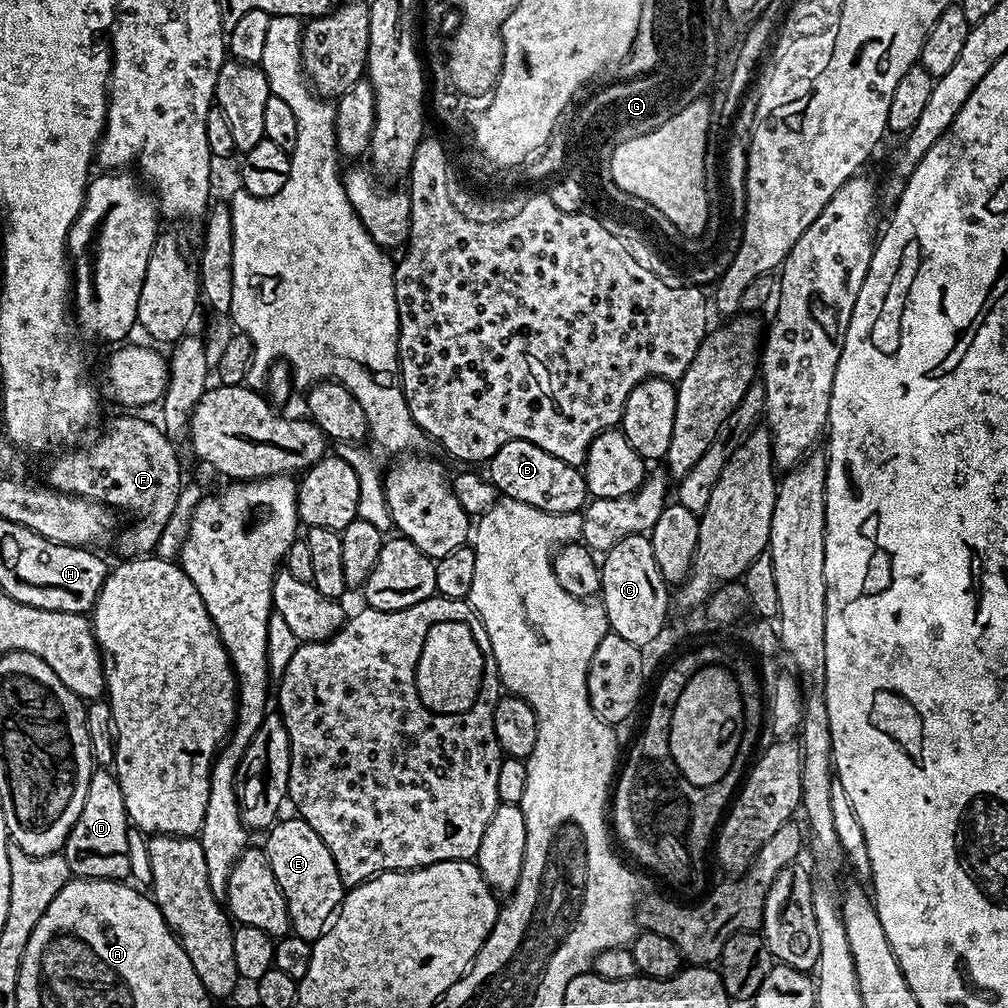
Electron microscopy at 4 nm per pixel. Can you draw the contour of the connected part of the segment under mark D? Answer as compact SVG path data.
M108 770L93 771L90 786L86 790L86 802L82 802L82 814L78 814L78 822L74 822L62 849L73 877L82 880L123 881L130 872L127 854L129 827L122 786L116 781L115 775Z

